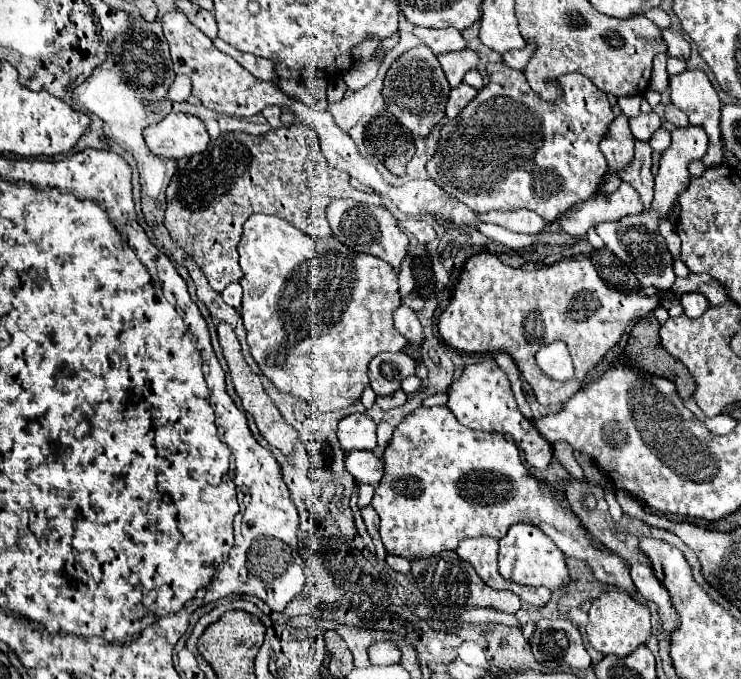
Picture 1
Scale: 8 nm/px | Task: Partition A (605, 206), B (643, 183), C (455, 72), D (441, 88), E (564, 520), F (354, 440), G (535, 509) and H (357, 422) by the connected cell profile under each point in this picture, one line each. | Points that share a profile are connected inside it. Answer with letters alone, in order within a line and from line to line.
A
B
C
D
E G
F H

